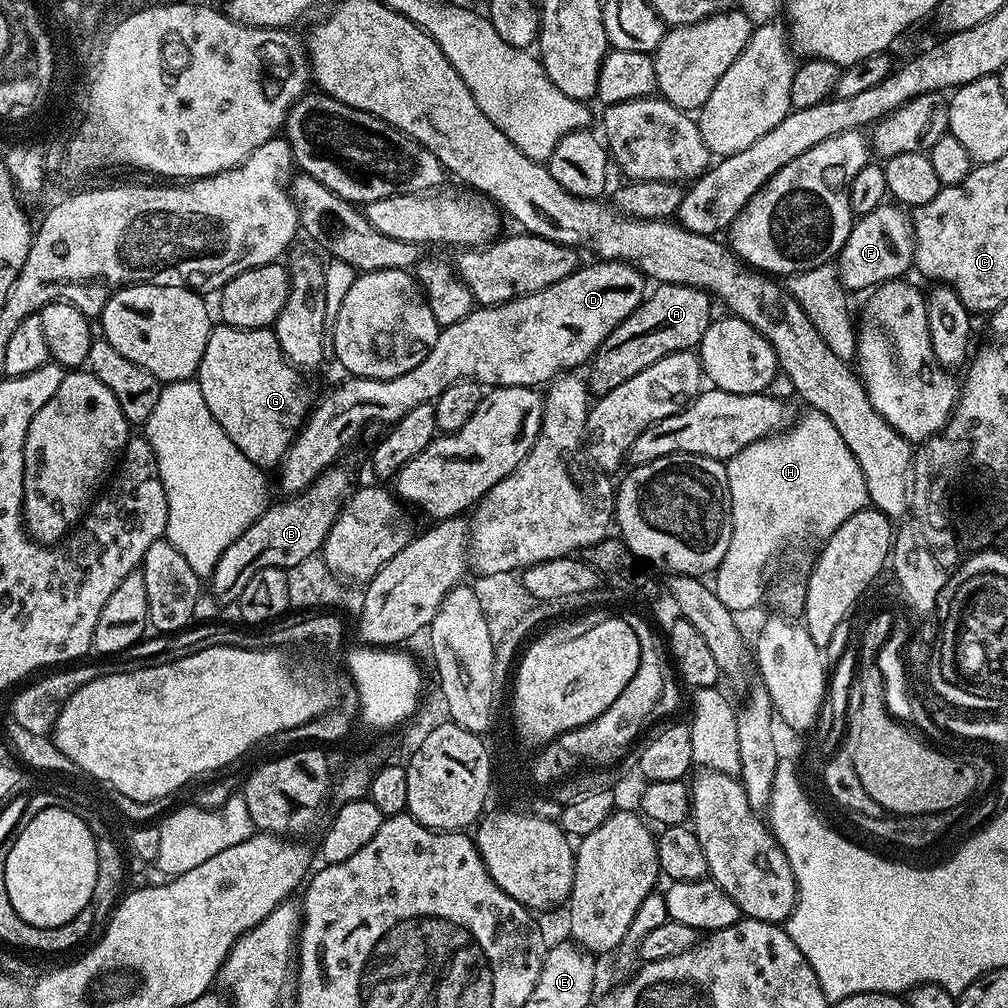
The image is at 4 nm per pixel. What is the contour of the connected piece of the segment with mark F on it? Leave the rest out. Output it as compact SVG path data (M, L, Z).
M885 202L853 223L838 257L840 285L849 293L867 293L888 280L901 279L915 263L916 241L911 215L899 205Z

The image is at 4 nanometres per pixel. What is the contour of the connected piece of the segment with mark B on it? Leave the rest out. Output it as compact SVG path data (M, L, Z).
M340 467L329 468L305 492L289 495L281 504L269 503L267 510L238 539L230 542L230 546L226 546L210 577L212 583L210 595L213 600L224 606L235 605L242 590L246 590L246 582L250 582L250 578L254 578L258 570L267 568L287 570L323 549L330 526L334 526L341 506L354 491L351 474Z

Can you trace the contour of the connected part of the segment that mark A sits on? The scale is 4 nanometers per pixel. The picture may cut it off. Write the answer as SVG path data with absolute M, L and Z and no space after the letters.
M657 283L653 288L656 289L645 295L641 304L608 335L592 357L586 383L593 397L599 398L614 390L614 386L622 386L622 382L634 378L634 374L646 370L646 366L654 366L654 362L666 358L666 354L695 349L706 334L714 319L714 300L709 293L685 284Z

